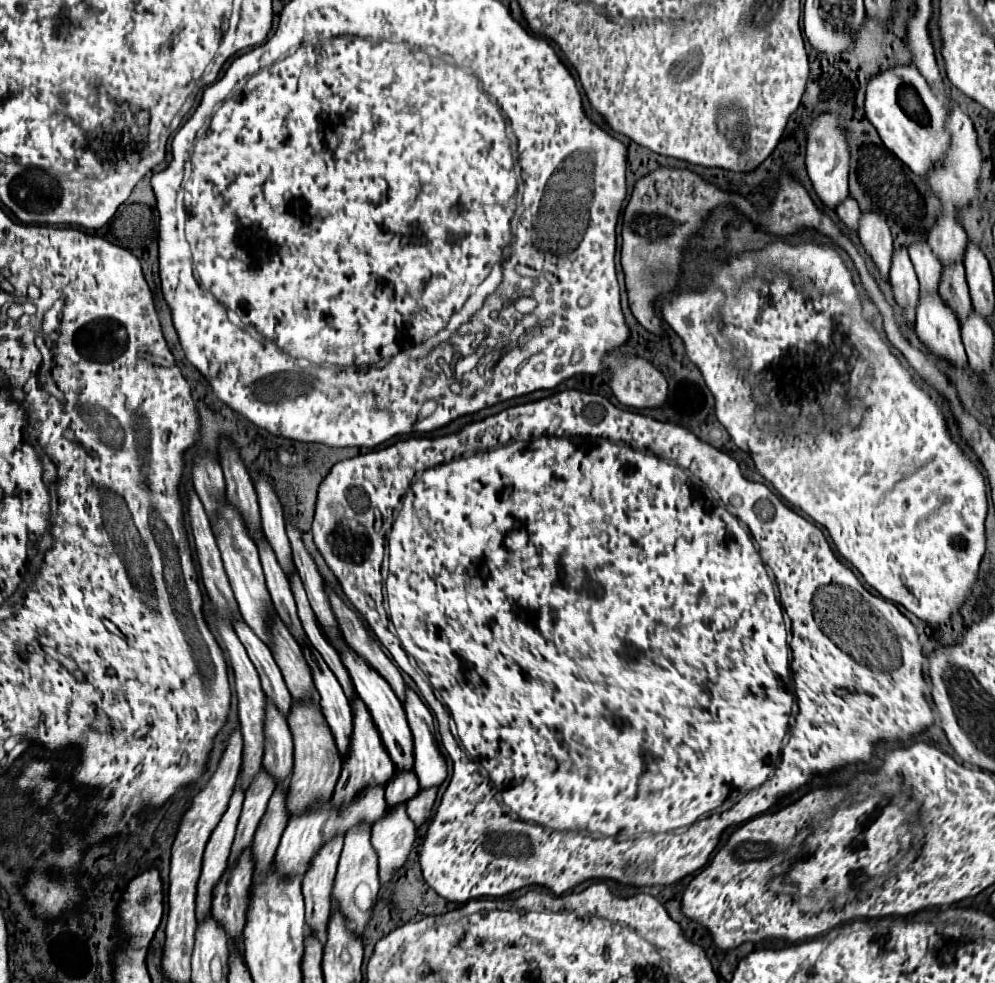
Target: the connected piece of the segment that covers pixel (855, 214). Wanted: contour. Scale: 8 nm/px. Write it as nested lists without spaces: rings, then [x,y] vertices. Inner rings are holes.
[[[846,199],[846,203],[842,203],[838,209],[838,219],[852,231],[858,231],[858,219],[860,219],[860,211],[858,211],[858,203],[854,203],[854,199]]]

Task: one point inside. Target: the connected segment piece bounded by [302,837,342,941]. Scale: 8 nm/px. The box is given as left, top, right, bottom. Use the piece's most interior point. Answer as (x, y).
(317, 885)

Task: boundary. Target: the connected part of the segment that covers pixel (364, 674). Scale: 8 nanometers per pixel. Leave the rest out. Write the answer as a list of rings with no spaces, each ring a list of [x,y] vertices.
[[[346,647],[346,655],[342,655],[342,663],[346,665],[346,669],[354,681],[356,697],[362,699],[362,703],[366,705],[366,709],[370,713],[370,719],[380,735],[380,741],[382,741],[386,753],[390,755],[390,759],[396,767],[396,773],[410,771],[414,765],[414,751],[412,751],[412,735],[410,735],[410,727],[406,723],[402,703],[398,703],[396,695],[390,691],[390,687],[386,687],[386,681],[380,675],[374,675],[374,671],[370,671],[370,667],[366,667],[366,663],[362,663],[362,659],[358,659],[350,647]]]

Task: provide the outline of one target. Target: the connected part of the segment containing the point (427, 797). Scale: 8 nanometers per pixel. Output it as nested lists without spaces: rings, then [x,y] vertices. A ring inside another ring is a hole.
[[[430,789],[430,791],[420,791],[414,799],[406,803],[406,813],[410,815],[410,821],[416,827],[420,827],[430,817],[434,799],[436,799],[436,789]]]

